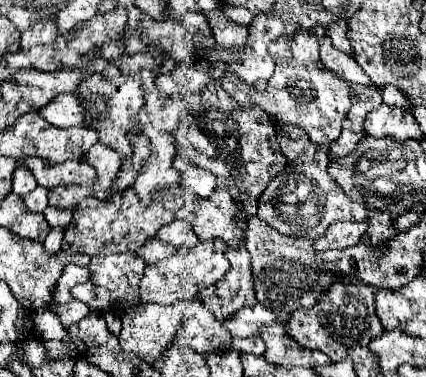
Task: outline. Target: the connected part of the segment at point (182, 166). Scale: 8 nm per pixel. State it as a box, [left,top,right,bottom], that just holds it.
[174,157,216,197]

